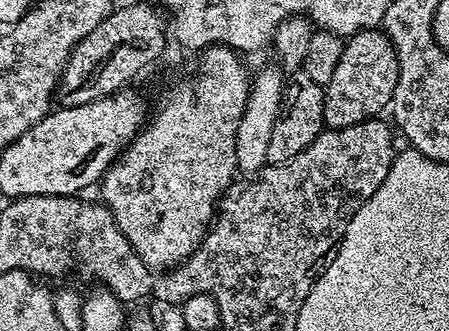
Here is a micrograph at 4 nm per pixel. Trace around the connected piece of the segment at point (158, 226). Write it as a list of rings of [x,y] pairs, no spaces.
[[[207,128],[207,132],[203,132],[201,136],[187,136],[191,132],[179,132],[179,134],[181,134],[179,140],[167,140],[167,156],[155,156],[155,160],[135,160],[135,162],[120,162],[118,159],[102,176],[99,186],[103,194],[102,203],[111,210],[116,224],[128,238],[129,244],[143,258],[145,264],[154,270],[171,270],[178,267],[201,244],[202,238],[208,232],[209,225],[212,224],[216,215],[216,205],[232,185],[235,178],[233,176],[236,176],[238,169],[239,158],[234,150],[234,146],[237,144],[237,131],[234,128]]]

